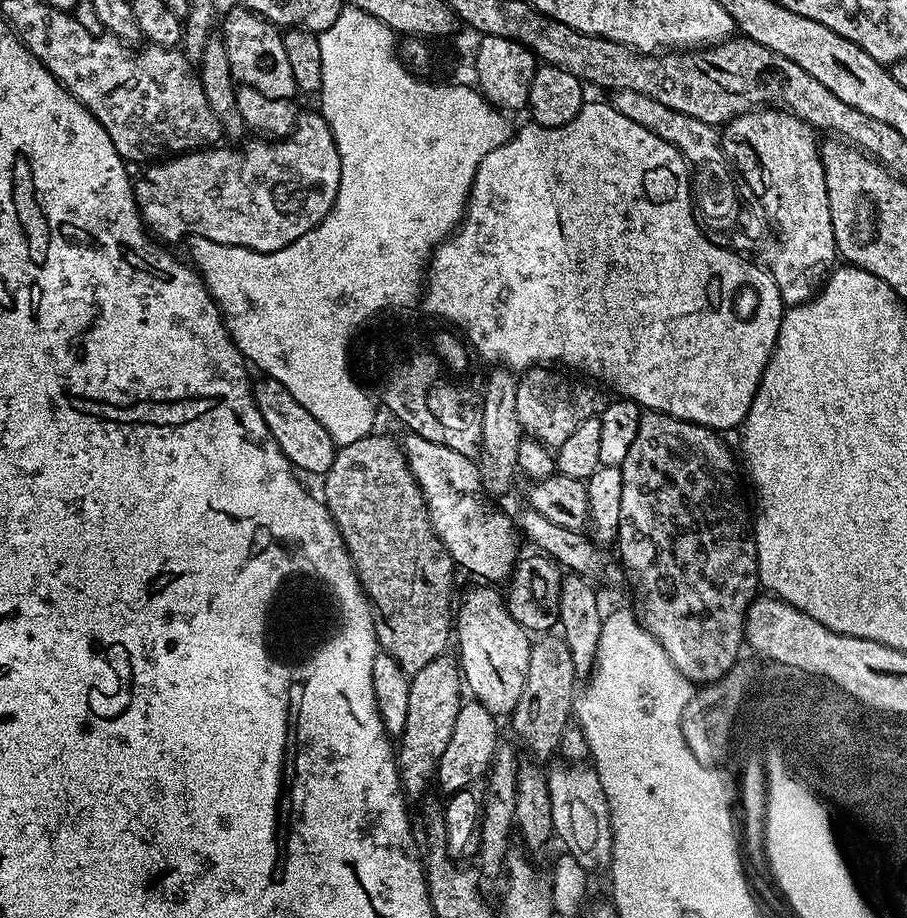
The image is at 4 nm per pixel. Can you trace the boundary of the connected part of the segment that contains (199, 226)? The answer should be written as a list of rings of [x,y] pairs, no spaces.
[[[301,111],[291,132],[283,138],[248,138],[239,146],[220,147],[176,154],[143,169],[144,177],[135,181],[134,191],[145,225],[152,226],[165,212],[170,219],[189,228],[191,235],[210,238],[210,242],[242,246],[255,252],[277,252],[289,240],[302,238],[302,234],[317,228],[332,209],[340,185],[340,155],[334,134],[319,111]]]

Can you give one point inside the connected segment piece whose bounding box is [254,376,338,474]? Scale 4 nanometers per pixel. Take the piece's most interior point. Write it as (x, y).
(307, 444)

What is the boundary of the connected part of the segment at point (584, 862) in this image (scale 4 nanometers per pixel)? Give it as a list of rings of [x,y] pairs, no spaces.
[[[559,762],[549,763],[546,768],[548,793],[550,794],[550,814],[552,830],[557,841],[564,843],[563,851],[573,856],[584,871],[595,874],[609,867],[612,863],[612,819],[606,802],[606,794],[602,790],[602,782],[598,778],[595,767],[587,763]]]

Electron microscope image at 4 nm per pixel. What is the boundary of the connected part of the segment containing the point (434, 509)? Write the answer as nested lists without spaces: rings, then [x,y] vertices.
[[[408,434],[405,437],[405,440],[402,440],[402,447],[404,456],[408,460],[408,468],[424,496],[424,505],[428,507],[428,517],[432,523],[432,528],[444,544],[444,549],[452,555],[453,561],[459,567],[461,564],[466,571],[481,576],[484,579],[481,581],[507,581],[518,563],[518,555],[516,556],[518,528],[513,517],[511,520],[504,512],[491,512],[490,509],[480,505],[480,500],[476,497],[476,491],[481,491],[482,488],[479,467],[469,457],[458,454],[458,450],[450,450],[441,444],[426,442],[426,438],[421,436]]]

